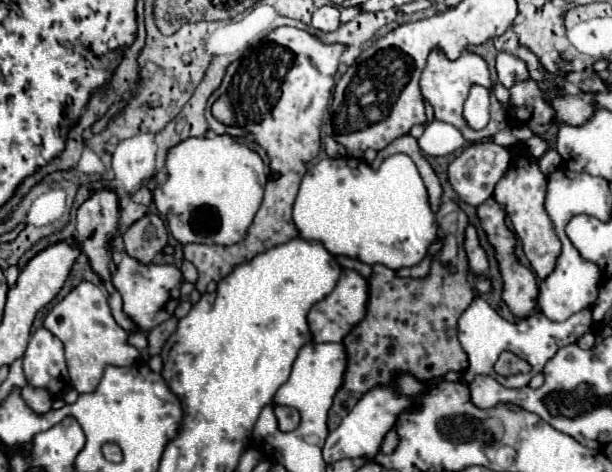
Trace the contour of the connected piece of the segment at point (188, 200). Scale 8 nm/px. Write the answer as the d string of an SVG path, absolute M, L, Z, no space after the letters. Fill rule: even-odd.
M214 135L214 137L188 137L180 141L176 147L170 147L166 157L168 177L152 191L152 199L156 209L166 217L170 235L186 245L186 243L204 243L204 245L234 245L244 239L252 219L260 207L264 185L268 181L268 167L262 157L240 143L232 135Z

